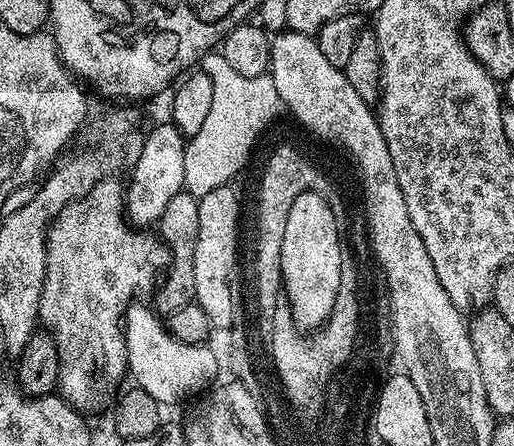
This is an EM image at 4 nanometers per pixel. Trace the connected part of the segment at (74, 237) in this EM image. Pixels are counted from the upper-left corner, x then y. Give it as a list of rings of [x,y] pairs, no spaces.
[[[106,177],[100,179],[92,189],[86,193],[84,199],[74,199],[72,203],[68,203],[58,214],[57,218],[49,224],[49,233],[45,241],[45,280],[43,281],[43,289],[41,290],[41,314],[40,322],[43,324],[44,330],[52,335],[55,345],[59,349],[59,377],[57,378],[57,387],[59,395],[66,403],[77,409],[89,407],[92,403],[97,403],[104,397],[105,391],[109,391],[121,378],[126,378],[129,370],[129,358],[127,357],[127,349],[125,348],[125,332],[123,330],[123,320],[125,318],[125,310],[129,308],[130,303],[134,302],[136,293],[140,287],[145,287],[153,279],[157,267],[164,268],[169,262],[169,249],[161,242],[156,234],[148,235],[150,232],[145,229],[134,229],[127,222],[125,213],[125,191],[123,183],[114,177]]]

